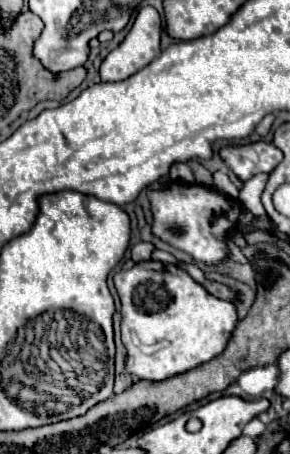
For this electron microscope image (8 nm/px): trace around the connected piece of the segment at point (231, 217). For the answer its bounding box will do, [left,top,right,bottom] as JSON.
[149,183,237,265]

